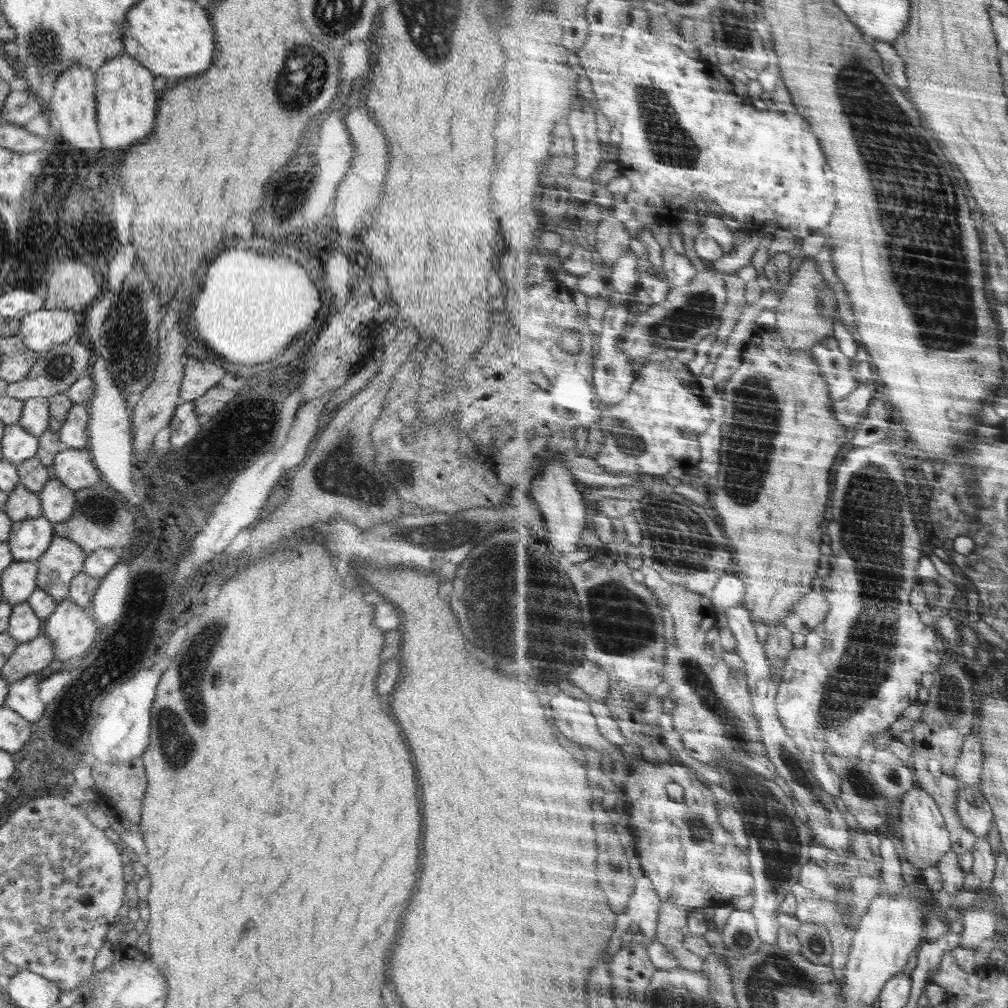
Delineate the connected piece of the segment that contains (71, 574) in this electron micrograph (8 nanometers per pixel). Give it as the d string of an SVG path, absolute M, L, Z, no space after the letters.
M54 535L48 550L37 560L37 588L47 592L58 603L68 598L71 581L83 570L87 554L69 538Z

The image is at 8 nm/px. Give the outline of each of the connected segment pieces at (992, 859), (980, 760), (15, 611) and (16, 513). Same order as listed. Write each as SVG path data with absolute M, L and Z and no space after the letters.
M988 836L980 838L973 854L975 860L973 871L968 875L968 890L992 888L997 873L997 853Z
M978 732L966 739L956 774L960 775L962 789L980 785L983 781L982 775L987 761L987 750L984 748L984 743Z
M28 601L13 605L6 632L18 643L28 642L42 634L44 620L38 618Z
M20 483L9 492L3 511L12 522L39 518L44 514L39 495Z

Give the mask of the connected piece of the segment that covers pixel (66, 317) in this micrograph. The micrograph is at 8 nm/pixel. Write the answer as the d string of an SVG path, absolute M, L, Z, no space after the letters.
M42 308L20 320L19 332L26 348L42 355L55 346L74 341L79 325L78 318L80 317L72 309Z

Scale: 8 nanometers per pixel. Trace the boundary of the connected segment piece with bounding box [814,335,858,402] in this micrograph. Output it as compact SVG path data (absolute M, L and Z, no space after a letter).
M830 335L822 346L816 346L814 354L818 354L822 374L826 374L826 382L830 382L830 388L834 390L834 402L844 400L858 390L858 380L852 374L852 360L840 350L836 336Z

